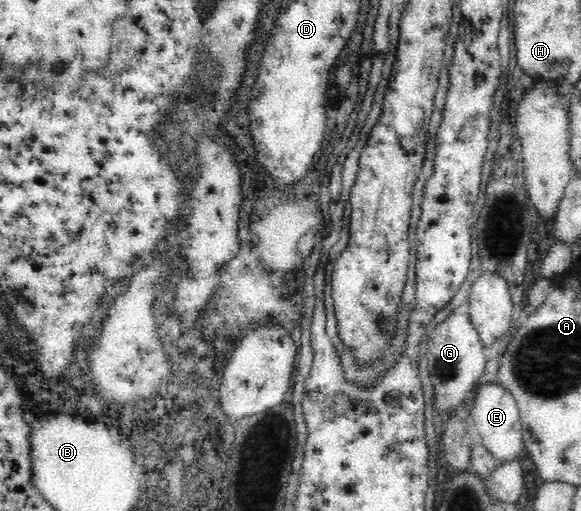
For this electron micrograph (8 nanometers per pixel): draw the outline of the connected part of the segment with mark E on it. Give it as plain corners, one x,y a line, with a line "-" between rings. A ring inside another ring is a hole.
497,382
480,384
474,398
474,408
470,411
470,421
475,423
485,446
493,460
498,464
514,462
524,450
523,428
515,398

